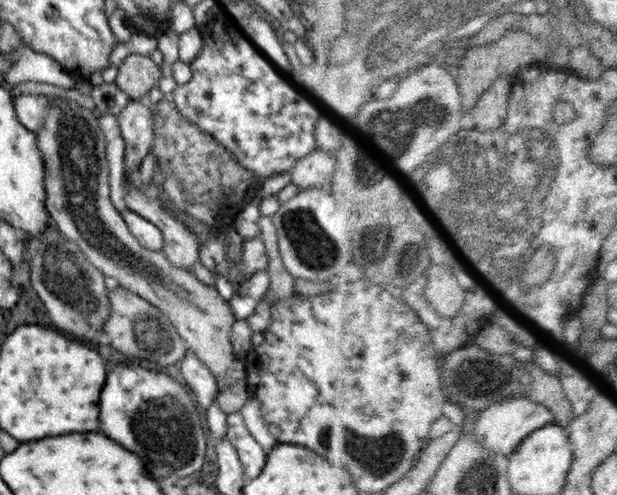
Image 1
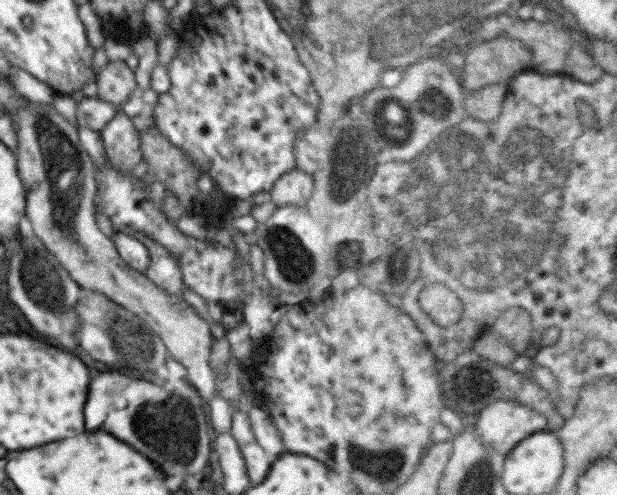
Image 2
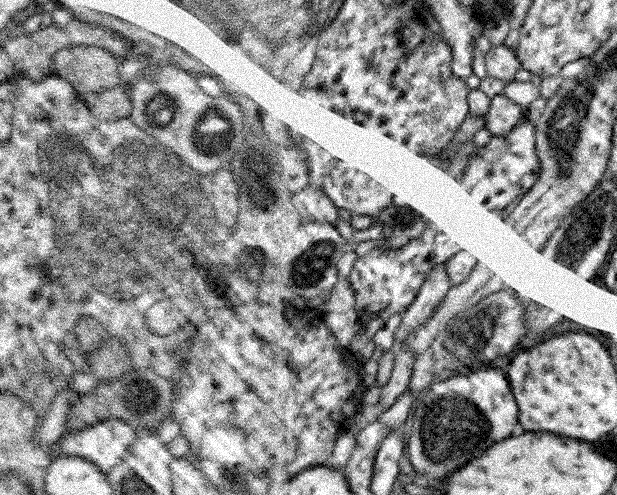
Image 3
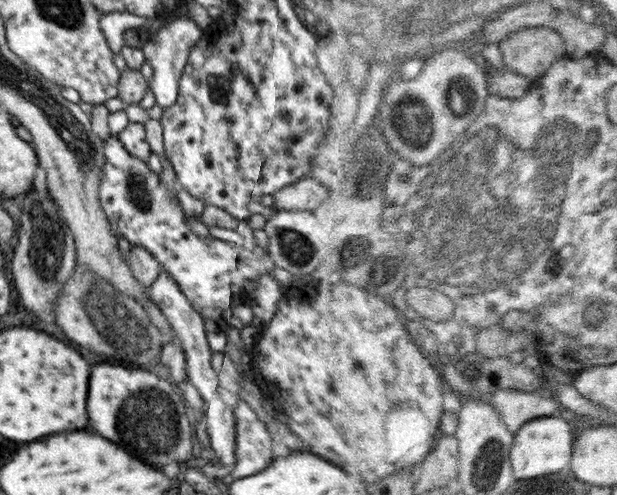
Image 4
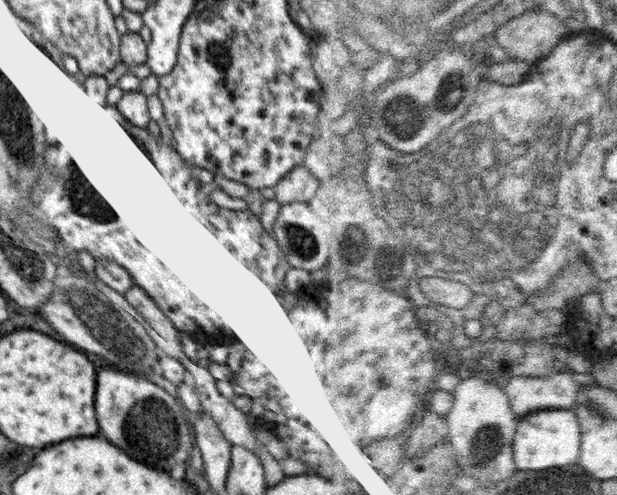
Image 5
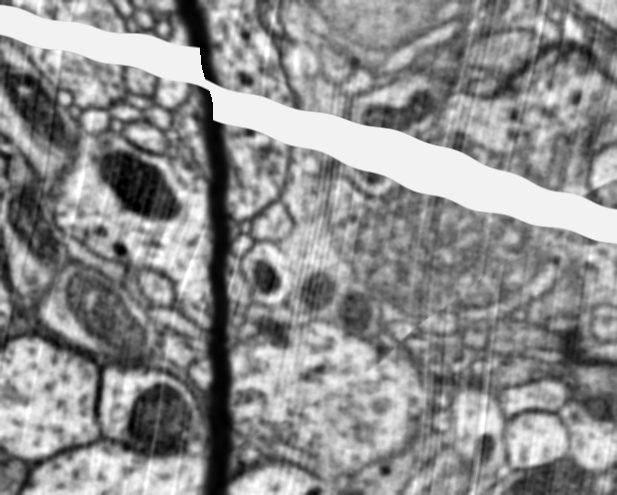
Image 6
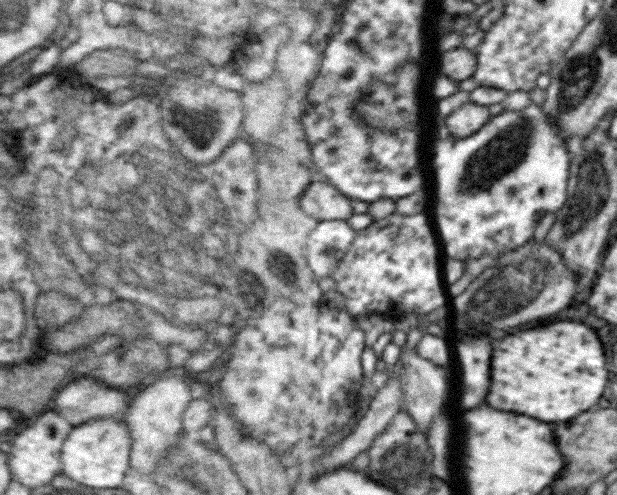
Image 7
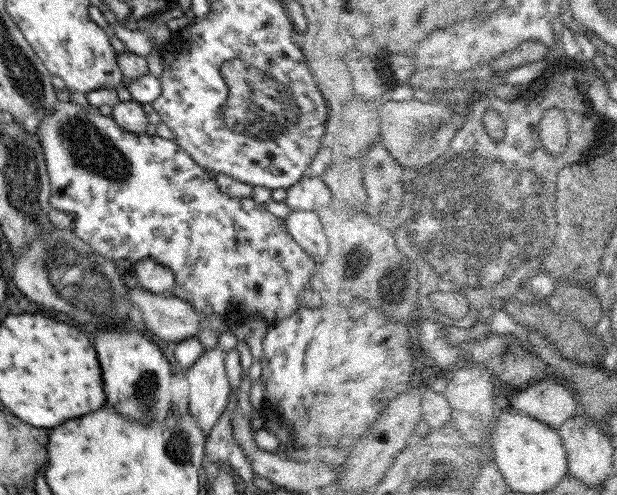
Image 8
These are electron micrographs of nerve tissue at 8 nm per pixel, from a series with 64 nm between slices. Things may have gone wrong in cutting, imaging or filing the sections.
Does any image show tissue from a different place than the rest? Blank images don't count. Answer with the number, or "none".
none

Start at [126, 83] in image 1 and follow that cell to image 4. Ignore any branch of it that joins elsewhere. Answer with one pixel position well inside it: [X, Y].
[133, 86]

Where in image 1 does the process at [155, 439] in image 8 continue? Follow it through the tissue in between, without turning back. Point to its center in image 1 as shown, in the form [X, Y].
[88, 492]

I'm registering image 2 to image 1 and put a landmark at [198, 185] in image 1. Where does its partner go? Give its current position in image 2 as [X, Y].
[183, 202]

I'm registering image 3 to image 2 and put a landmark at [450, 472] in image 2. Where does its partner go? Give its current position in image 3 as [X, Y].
[169, 489]

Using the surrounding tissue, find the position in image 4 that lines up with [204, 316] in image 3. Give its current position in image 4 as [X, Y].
[392, 301]

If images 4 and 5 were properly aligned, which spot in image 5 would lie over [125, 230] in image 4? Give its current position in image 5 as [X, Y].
[85, 239]

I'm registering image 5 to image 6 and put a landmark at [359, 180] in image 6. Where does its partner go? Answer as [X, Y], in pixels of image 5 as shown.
[391, 140]

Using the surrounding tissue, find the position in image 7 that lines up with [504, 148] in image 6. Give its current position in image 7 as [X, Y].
[99, 151]

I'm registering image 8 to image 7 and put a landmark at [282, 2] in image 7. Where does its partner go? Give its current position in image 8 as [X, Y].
[346, 24]

